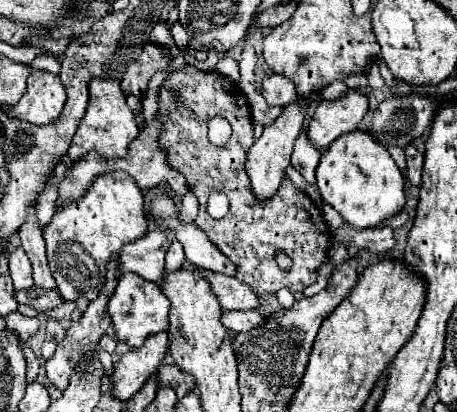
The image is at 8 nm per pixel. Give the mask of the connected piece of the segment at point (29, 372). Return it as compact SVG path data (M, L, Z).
M24 344L24 354L26 354L26 362L28 362L28 368L26 368L26 382L32 384L38 376L38 370L40 370L40 360L32 354L32 350Z

